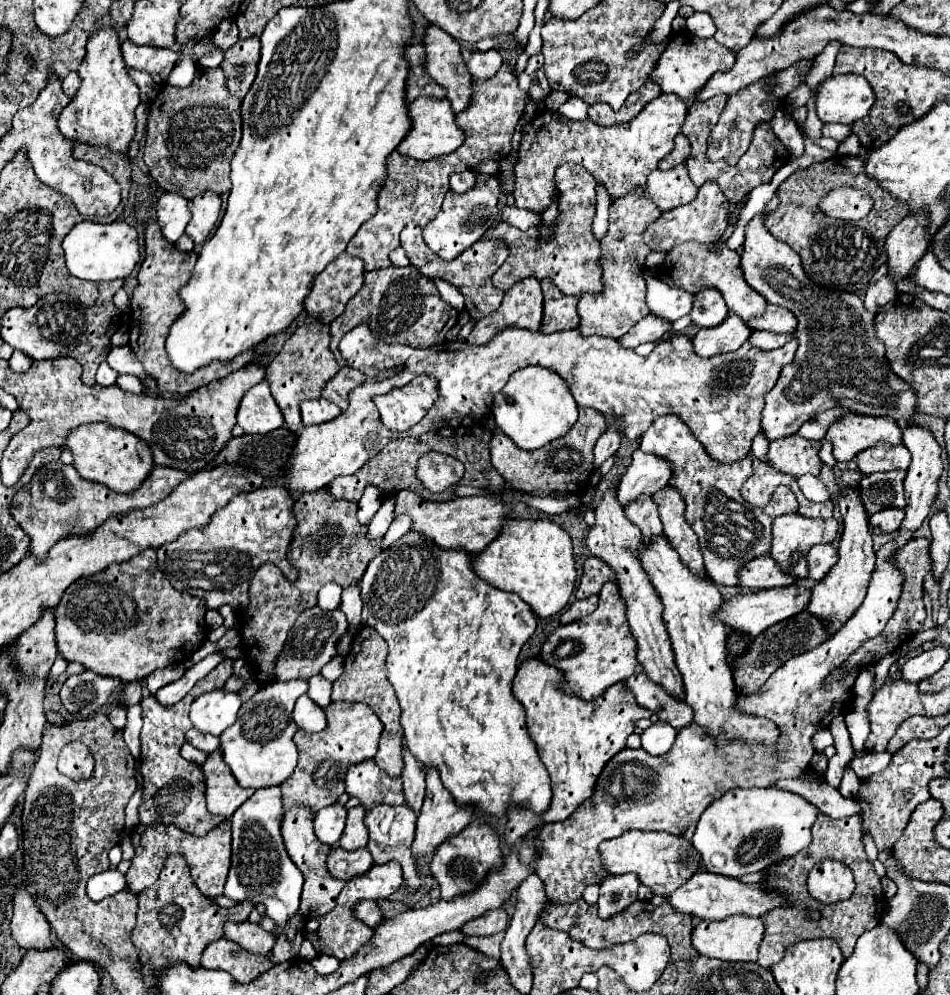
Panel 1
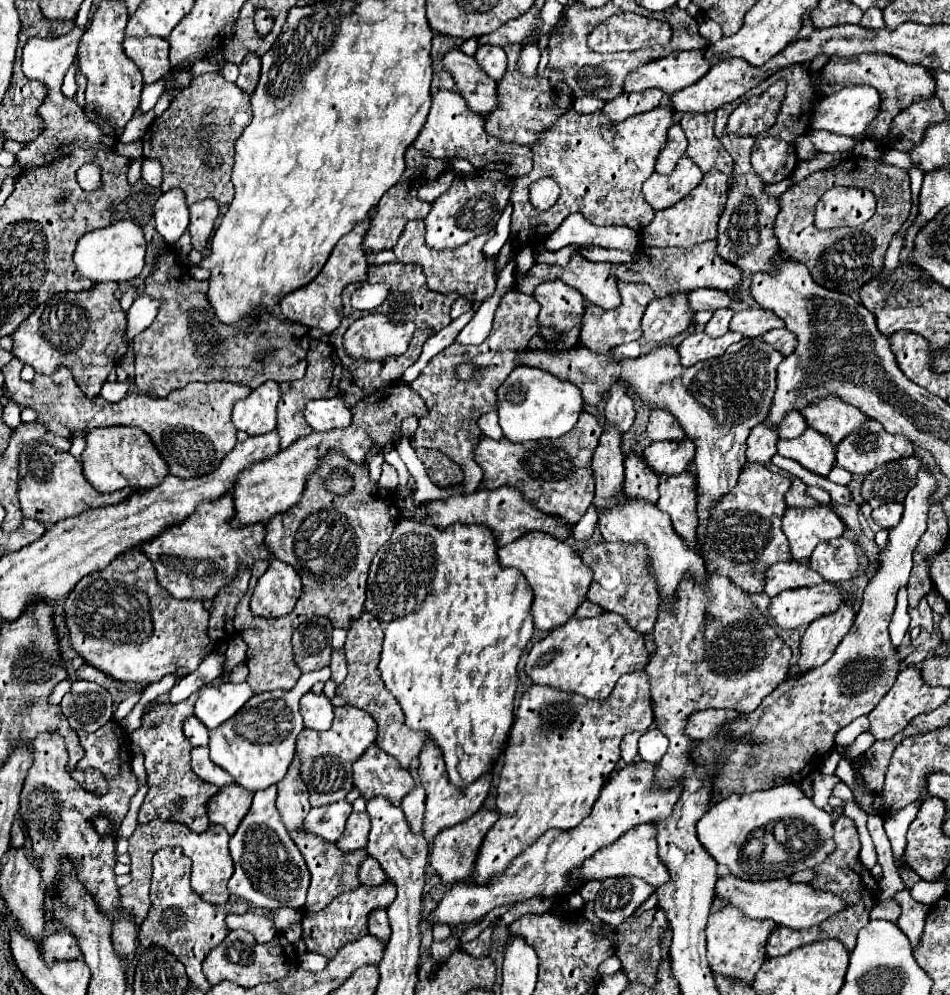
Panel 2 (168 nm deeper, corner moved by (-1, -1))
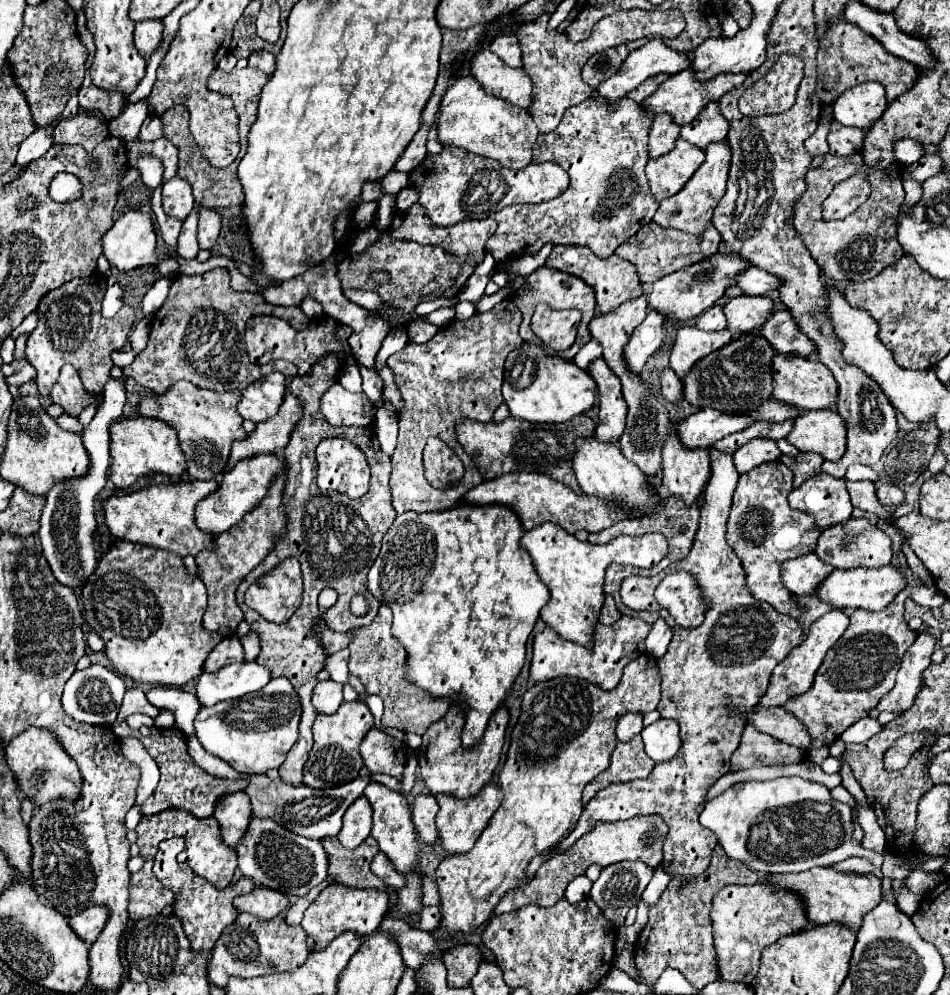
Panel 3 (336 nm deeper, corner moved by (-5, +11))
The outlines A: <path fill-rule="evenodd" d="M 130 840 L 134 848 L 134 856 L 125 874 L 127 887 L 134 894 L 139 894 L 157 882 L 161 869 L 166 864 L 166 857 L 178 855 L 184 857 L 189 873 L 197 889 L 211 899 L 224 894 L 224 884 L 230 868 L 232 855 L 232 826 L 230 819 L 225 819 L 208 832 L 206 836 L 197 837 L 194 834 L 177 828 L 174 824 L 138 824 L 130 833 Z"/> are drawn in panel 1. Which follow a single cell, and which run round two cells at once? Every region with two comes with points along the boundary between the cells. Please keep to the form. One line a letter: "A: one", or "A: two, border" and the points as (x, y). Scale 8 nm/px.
A: one

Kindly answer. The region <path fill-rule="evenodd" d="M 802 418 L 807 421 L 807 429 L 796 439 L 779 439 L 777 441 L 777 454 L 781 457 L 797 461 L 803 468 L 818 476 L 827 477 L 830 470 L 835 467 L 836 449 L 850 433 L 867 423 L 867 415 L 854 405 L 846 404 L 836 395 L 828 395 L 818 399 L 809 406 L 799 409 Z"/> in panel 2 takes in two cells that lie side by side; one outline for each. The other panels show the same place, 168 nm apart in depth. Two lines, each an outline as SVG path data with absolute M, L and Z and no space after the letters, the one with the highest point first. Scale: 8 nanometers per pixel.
M836 395L818 399L809 406L799 409L807 427L823 433L838 446L854 430L867 423L867 415L854 405L846 404Z
M810 427L796 439L779 439L777 454L797 461L811 473L823 477L830 474L836 462L836 449L832 440Z

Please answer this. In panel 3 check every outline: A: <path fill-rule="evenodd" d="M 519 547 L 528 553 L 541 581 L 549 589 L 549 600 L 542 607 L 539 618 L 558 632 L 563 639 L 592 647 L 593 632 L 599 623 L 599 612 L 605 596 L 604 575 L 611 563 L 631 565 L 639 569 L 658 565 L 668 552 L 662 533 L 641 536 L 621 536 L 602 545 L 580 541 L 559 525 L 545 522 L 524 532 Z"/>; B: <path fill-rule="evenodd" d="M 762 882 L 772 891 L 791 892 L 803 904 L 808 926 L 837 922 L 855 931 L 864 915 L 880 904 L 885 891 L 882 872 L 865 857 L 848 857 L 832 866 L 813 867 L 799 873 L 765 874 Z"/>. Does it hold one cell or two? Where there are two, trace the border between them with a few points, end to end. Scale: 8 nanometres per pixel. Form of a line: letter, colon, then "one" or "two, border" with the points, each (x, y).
A: one
B: two, border (830, 866), (835, 870), (845, 872), (872, 872), (882, 878)

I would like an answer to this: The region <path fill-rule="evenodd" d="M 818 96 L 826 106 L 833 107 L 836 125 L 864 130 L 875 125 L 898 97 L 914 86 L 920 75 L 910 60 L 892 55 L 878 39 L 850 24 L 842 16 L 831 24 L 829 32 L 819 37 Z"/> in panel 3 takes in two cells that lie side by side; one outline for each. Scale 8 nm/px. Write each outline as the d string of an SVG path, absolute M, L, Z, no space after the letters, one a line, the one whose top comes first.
M842 16L831 24L829 32L819 37L818 48L818 96L826 106L836 101L846 89L861 82L878 82L885 88L887 105L914 86L920 75L917 65L910 60L892 55L878 39L850 24Z
M861 82L846 89L831 107L836 125L867 132L887 109L885 88L878 82Z

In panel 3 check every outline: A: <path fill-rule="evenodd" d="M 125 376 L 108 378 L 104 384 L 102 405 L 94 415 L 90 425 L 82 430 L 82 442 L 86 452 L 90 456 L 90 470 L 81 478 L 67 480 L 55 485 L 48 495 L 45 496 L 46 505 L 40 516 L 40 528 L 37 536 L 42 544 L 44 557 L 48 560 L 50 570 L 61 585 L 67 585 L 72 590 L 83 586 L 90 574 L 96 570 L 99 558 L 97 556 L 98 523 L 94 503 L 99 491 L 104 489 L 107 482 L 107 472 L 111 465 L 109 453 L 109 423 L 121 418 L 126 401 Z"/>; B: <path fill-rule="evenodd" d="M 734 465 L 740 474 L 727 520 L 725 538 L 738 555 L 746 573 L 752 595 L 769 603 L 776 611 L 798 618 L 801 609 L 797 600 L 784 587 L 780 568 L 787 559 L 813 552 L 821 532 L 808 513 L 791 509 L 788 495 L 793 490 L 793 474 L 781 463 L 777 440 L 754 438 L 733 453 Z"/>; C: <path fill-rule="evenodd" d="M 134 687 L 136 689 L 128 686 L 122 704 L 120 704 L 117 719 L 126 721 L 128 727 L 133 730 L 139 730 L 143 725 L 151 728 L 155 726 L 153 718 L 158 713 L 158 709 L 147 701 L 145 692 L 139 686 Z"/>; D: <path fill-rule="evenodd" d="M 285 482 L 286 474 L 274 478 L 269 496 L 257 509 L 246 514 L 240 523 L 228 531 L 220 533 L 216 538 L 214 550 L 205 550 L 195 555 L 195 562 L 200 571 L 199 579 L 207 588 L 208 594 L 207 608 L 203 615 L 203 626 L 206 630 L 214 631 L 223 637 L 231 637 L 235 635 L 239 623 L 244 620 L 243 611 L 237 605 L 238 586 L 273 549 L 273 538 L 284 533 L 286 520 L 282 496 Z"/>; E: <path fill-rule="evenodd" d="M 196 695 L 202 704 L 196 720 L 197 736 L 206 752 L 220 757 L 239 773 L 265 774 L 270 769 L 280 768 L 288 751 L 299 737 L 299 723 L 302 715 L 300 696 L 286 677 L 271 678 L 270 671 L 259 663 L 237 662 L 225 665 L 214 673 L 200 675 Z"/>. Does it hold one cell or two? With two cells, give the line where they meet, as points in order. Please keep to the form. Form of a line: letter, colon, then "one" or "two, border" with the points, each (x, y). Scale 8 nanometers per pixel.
A: one
B: two, border (778, 460), (761, 462), (740, 474)
C: two, border (152, 718), (146, 713), (134, 713), (125, 720)
D: one
E: two, border (271, 678), (258, 690), (218, 702), (211, 706), (203, 706)

